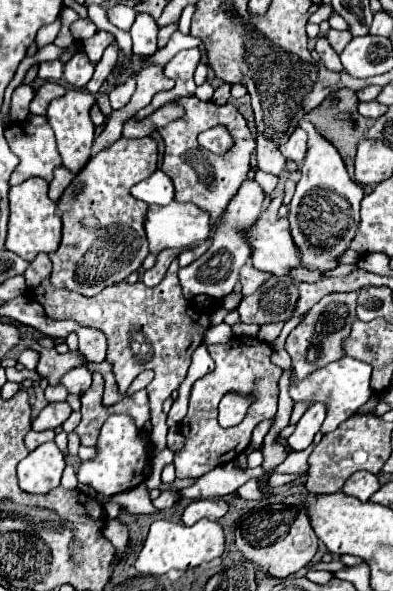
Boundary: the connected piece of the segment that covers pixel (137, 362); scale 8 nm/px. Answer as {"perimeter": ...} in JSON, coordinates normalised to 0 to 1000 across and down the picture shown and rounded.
{"perimeter":[[[443,438],[422,460],[422,469],[397,486],[372,486],[361,475],[326,482],[321,475],[270,486],[239,503],[214,503],[173,489],[137,489],[117,472],[107,482],[76,492],[81,506],[112,516],[117,533],[132,540],[183,540],[209,553],[244,553],[275,574],[275,611],[285,618],[290,638],[305,655],[326,655],[336,641],[366,624],[387,624],[397,638],[372,655],[387,699],[387,756],[382,777],[427,756],[422,736],[422,702],[412,699],[412,682],[458,655],[468,645],[483,604],[494,591],[514,580],[519,563],[534,557],[534,540],[519,533],[519,553],[504,550],[478,530],[473,506],[453,479],[453,442]]]}

